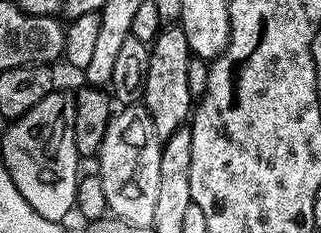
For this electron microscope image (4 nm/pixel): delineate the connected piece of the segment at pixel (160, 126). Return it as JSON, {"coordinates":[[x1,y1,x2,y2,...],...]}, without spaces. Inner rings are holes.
{"coordinates":[[178,25,164,26,149,45,149,50,151,56,141,103,153,117,153,129,157,129,160,140,165,140,188,122,193,111,193,100,189,93,189,61,192,53,189,41,185,41,185,33]]}

